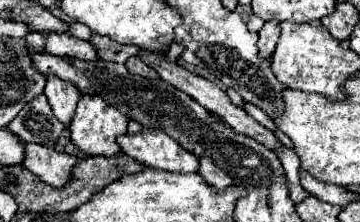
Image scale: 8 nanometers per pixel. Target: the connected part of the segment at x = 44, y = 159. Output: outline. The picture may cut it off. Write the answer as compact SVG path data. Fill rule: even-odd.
M26 144L26 158L22 166L40 176L40 180L44 180L48 186L64 188L64 184L68 184L72 176L72 168L76 166L76 162L76 156L56 152L54 148Z

